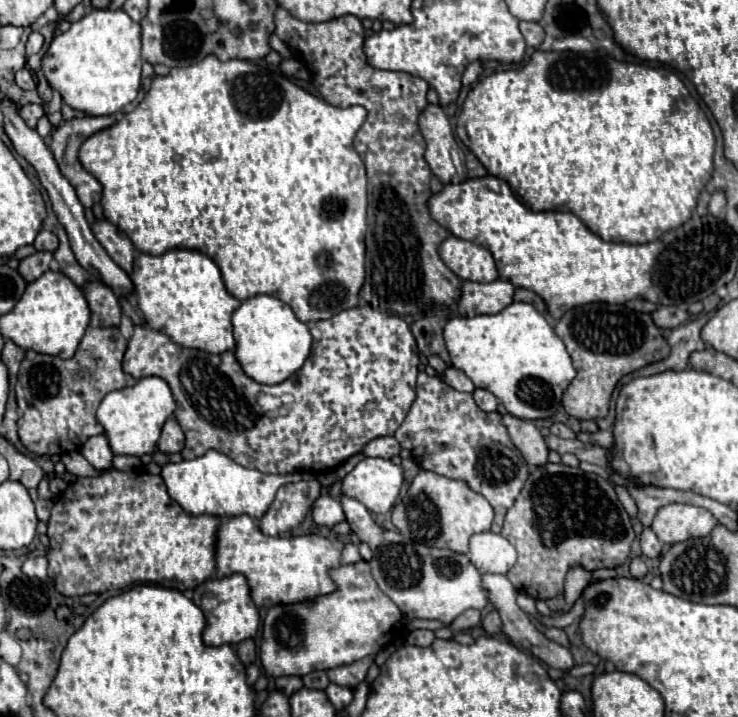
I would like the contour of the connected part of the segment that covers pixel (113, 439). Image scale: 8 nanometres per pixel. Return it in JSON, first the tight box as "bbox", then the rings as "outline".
{"bbox":[97,376,175,456],"outline":[[[147,376],[137,380],[131,388],[121,388],[109,392],[97,408],[97,420],[105,428],[105,436],[109,438],[111,450],[115,454],[127,456],[143,456],[155,450],[161,428],[165,420],[169,420],[175,412],[175,398],[171,396],[171,388],[159,376]]]}

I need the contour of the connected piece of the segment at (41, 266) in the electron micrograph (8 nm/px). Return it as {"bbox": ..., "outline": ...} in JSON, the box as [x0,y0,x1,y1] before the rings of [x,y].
{"bbox":[19,252,53,282],"outline":[[[35,252],[33,256],[27,256],[27,258],[21,260],[21,264],[19,264],[19,274],[21,274],[27,282],[35,282],[43,272],[49,270],[51,258],[53,258],[51,252]]]}

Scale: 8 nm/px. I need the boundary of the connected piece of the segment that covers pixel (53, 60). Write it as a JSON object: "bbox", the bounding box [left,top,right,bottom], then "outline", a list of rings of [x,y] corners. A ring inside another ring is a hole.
{"bbox":[43,10,141,116],"outline":[[[93,10],[71,28],[53,38],[43,70],[51,88],[59,90],[63,100],[81,112],[109,116],[133,102],[141,86],[141,28],[125,10]]]}

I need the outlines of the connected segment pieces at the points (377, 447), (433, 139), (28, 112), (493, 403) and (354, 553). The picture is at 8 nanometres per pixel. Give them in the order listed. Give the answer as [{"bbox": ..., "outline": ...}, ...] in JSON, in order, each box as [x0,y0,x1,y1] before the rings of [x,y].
[{"bbox":[363,436,401,458],"outline":[[[379,436],[371,440],[363,450],[365,456],[381,456],[381,458],[393,458],[399,452],[401,452],[401,444],[395,440],[395,436]]]},{"bbox":[419,106,467,184],"outline":[[[427,106],[419,116],[421,134],[427,142],[425,160],[431,172],[439,178],[441,184],[459,184],[467,180],[465,154],[457,146],[451,124],[441,110],[441,106]]]},{"bbox":[19,104,45,128],"outline":[[[27,104],[27,106],[23,106],[23,108],[19,110],[19,114],[21,114],[21,118],[25,120],[25,124],[27,124],[29,128],[35,128],[35,126],[37,126],[37,120],[39,120],[45,112],[43,112],[43,106],[41,106],[41,104]]]},{"bbox":[473,388,497,412],"outline":[[[477,388],[475,392],[473,392],[473,400],[475,400],[475,404],[483,410],[483,412],[493,412],[493,410],[497,410],[497,398],[491,394],[491,392],[487,392],[487,390],[481,390],[481,388]]]},{"bbox":[343,542,361,564],"outline":[[[347,542],[347,546],[343,548],[343,562],[349,562],[349,564],[355,564],[361,560],[361,554],[359,554],[359,546],[353,544],[353,542]]]}]

